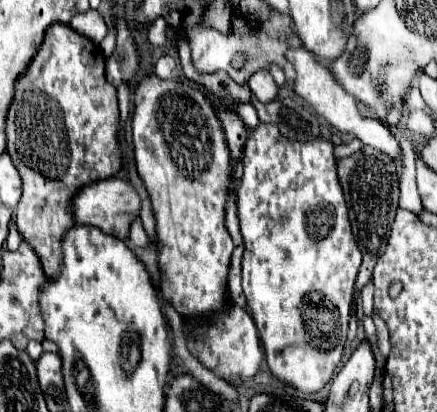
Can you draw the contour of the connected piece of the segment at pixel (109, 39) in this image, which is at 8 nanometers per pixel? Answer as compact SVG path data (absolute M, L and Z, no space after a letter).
M112 31L106 35L104 40L99 44L100 49L102 50L103 55L105 58L110 58L112 56L115 47L116 47L116 31Z

